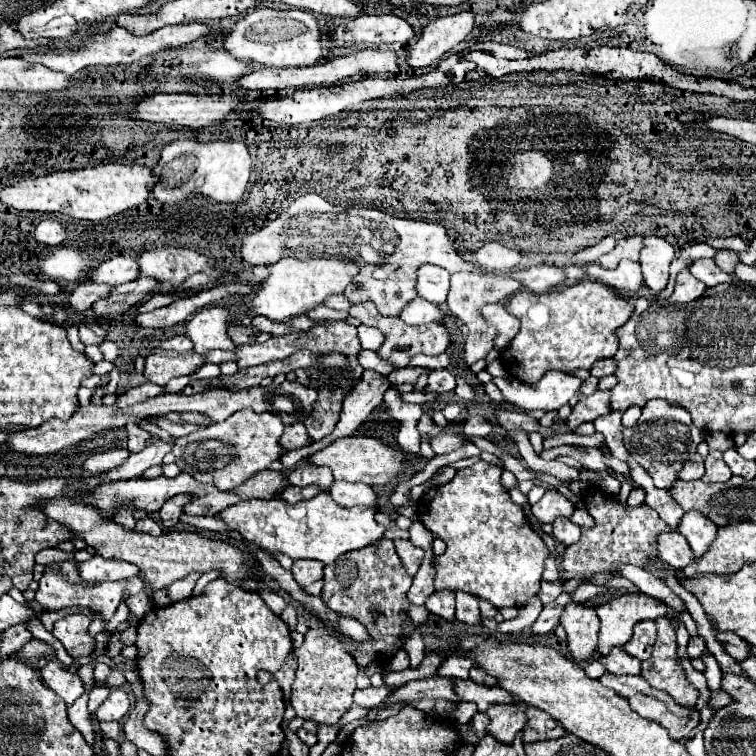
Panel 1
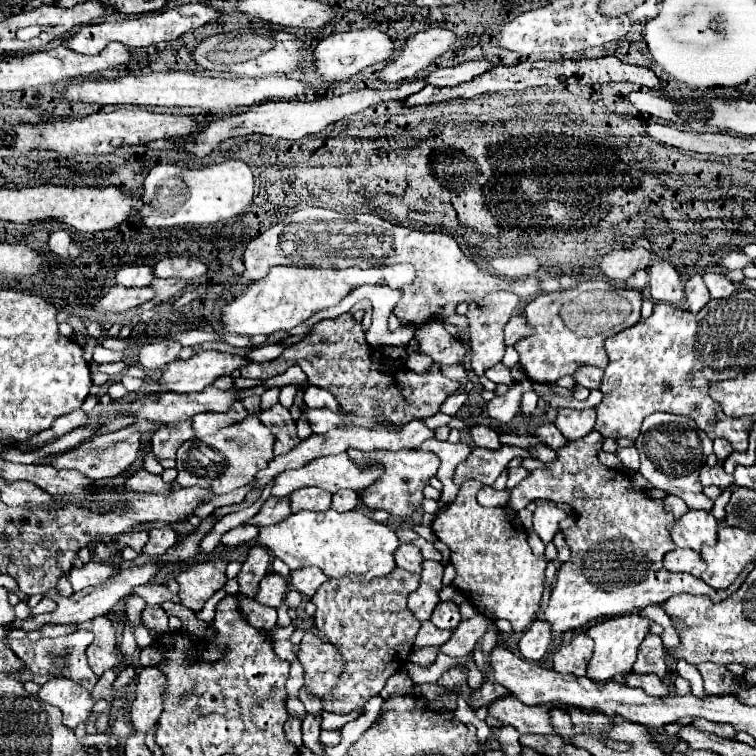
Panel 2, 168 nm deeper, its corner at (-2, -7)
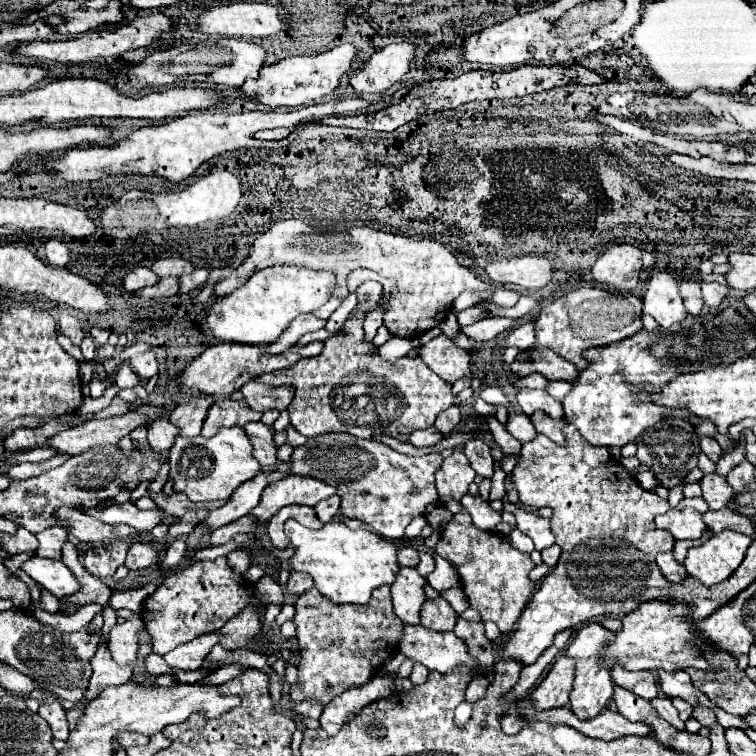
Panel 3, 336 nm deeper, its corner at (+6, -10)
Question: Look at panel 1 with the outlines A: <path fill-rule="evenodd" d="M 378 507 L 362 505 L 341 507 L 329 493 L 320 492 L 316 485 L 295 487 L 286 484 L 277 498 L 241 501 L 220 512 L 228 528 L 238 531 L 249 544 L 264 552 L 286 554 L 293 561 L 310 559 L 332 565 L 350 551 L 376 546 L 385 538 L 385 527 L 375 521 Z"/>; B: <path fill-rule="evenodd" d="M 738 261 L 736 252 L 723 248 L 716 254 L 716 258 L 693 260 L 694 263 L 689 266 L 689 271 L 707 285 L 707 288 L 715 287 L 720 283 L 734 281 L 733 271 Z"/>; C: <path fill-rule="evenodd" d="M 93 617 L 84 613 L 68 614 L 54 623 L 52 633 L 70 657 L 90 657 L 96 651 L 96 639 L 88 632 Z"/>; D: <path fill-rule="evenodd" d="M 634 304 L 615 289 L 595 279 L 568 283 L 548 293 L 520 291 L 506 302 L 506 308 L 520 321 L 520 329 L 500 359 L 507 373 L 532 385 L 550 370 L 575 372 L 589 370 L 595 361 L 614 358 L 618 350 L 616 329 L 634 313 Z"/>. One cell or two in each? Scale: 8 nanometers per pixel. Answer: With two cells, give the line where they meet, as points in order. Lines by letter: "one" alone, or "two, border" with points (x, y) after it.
A: two, border (321, 492), (291, 504), (281, 498), (277, 498)
B: two, border (714, 258), (713, 261), (720, 268), (732, 275)
C: one
D: one

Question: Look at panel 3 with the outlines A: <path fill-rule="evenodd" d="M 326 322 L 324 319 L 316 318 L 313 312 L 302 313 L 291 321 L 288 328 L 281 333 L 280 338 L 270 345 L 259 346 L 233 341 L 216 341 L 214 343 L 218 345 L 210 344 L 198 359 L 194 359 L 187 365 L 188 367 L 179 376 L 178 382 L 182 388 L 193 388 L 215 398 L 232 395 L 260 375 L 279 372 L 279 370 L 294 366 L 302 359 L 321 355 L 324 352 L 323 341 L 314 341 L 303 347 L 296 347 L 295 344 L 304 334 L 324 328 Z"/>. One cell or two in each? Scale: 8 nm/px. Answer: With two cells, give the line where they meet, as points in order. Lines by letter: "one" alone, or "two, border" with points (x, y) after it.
A: two, border (294, 346), (288, 346), (277, 353), (269, 352), (260, 347)

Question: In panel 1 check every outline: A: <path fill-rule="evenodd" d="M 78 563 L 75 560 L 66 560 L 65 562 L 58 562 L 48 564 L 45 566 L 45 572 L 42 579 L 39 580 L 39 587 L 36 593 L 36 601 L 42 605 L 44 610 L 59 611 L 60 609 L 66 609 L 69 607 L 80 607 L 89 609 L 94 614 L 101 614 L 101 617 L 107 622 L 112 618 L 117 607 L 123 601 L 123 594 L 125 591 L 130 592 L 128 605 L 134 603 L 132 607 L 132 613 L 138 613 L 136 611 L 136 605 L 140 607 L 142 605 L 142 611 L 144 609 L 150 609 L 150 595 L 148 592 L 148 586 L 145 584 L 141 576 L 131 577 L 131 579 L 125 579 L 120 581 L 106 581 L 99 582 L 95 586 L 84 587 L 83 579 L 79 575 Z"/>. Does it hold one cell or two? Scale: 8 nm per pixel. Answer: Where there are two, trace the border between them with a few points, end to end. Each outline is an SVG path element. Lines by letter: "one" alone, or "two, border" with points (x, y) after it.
A: one

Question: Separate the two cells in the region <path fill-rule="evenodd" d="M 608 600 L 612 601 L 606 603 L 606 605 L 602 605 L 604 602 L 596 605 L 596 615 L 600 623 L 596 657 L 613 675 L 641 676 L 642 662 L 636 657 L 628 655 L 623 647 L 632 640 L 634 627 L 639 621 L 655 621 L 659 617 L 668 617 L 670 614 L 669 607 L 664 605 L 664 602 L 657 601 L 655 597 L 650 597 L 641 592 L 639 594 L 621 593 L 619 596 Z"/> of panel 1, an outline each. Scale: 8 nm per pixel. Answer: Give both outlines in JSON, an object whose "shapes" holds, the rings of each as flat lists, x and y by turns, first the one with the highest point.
{"shapes":[[[641,592,639,594,621,593,608,600,612,601,606,605,602,605,604,602,596,605,596,615,600,623,596,657,607,656,613,647,624,647,626,643,630,642,634,627,639,621,655,621,659,617,668,617,670,614,669,607,664,605,664,602,657,601,655,597]],[[613,647,609,655,599,656,598,659,613,675,641,676,642,662,628,655,623,647]]]}

